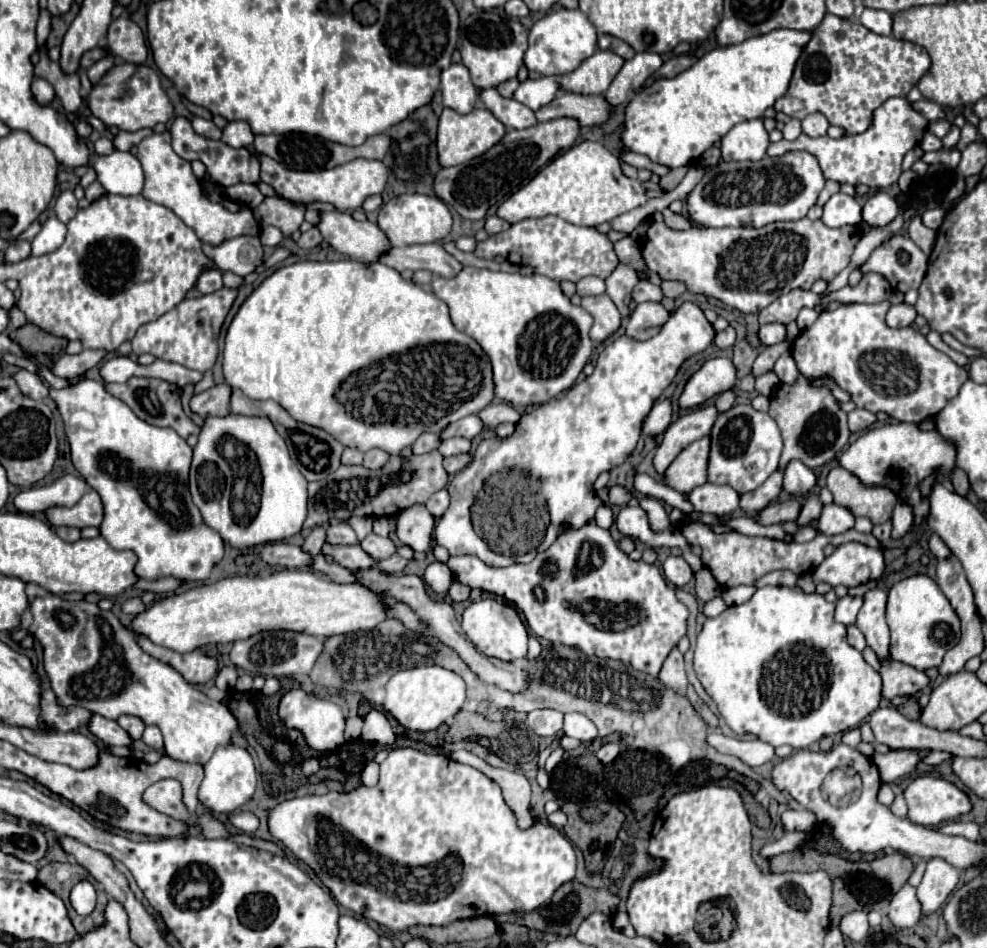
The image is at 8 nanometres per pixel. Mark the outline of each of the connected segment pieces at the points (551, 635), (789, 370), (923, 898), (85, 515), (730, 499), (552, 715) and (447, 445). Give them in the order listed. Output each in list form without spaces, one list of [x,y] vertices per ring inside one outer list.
[[[589,521],[589,525],[583,525],[581,529],[561,531],[557,535],[557,541],[545,553],[537,553],[537,557],[525,565],[509,565],[497,569],[485,565],[479,557],[473,555],[449,557],[447,565],[453,577],[469,585],[471,589],[481,587],[515,603],[523,611],[531,631],[537,637],[543,637],[551,643],[577,647],[585,655],[631,663],[637,671],[649,673],[653,677],[659,675],[665,657],[687,633],[689,609],[675,597],[675,587],[665,581],[655,565],[649,565],[645,561],[631,561],[615,545],[609,531],[601,529],[595,521]]]
[[[785,351],[781,357],[779,357],[779,361],[775,363],[775,375],[781,379],[781,383],[795,383],[795,379],[797,379],[797,375],[799,375],[799,371],[797,371],[797,365],[795,365],[795,361],[793,361],[793,357],[791,357],[791,353],[789,351]]]
[[[933,857],[927,863],[921,885],[917,887],[917,897],[923,905],[923,913],[929,915],[937,911],[947,901],[947,897],[953,893],[957,883],[959,883],[959,871],[947,861]]]
[[[87,491],[73,507],[53,507],[47,509],[47,519],[51,525],[67,527],[99,527],[103,521],[103,503],[95,491]]]
[[[705,483],[689,493],[689,501],[701,513],[729,517],[739,507],[739,493],[729,485]]]
[[[553,709],[531,711],[525,721],[539,737],[553,737],[563,729],[563,713]]]
[[[451,437],[451,439],[443,439],[439,445],[439,453],[449,457],[449,455],[459,455],[459,453],[467,453],[471,449],[471,441],[465,437]]]

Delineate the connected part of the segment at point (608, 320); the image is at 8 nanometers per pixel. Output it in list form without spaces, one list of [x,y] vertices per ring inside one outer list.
[[[605,293],[597,297],[583,297],[581,307],[593,317],[593,327],[589,335],[595,343],[605,341],[609,335],[613,335],[619,329],[621,313]]]

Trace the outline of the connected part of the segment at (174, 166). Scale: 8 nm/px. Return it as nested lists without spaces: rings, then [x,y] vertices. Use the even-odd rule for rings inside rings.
[[[169,131],[153,133],[153,135],[145,137],[139,143],[137,159],[145,173],[145,185],[143,185],[141,195],[153,203],[169,207],[187,227],[191,227],[195,231],[195,235],[203,243],[219,245],[221,241],[233,239],[239,235],[259,235],[259,223],[249,207],[241,207],[237,213],[233,213],[227,207],[223,207],[221,203],[215,203],[207,197],[207,193],[201,187],[201,181],[191,171],[191,163],[181,159],[171,149]]]

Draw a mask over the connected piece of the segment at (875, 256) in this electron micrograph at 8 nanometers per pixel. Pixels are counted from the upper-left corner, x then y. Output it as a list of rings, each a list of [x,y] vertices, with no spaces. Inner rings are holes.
[[[893,235],[871,253],[863,271],[881,273],[893,291],[905,293],[919,289],[927,271],[927,255],[907,235]]]

